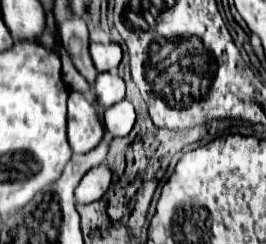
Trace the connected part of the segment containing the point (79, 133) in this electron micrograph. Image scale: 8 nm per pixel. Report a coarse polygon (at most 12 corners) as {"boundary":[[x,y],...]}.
{"boundary":[[69,95],[67,137],[73,153],[103,139],[93,101]]}

